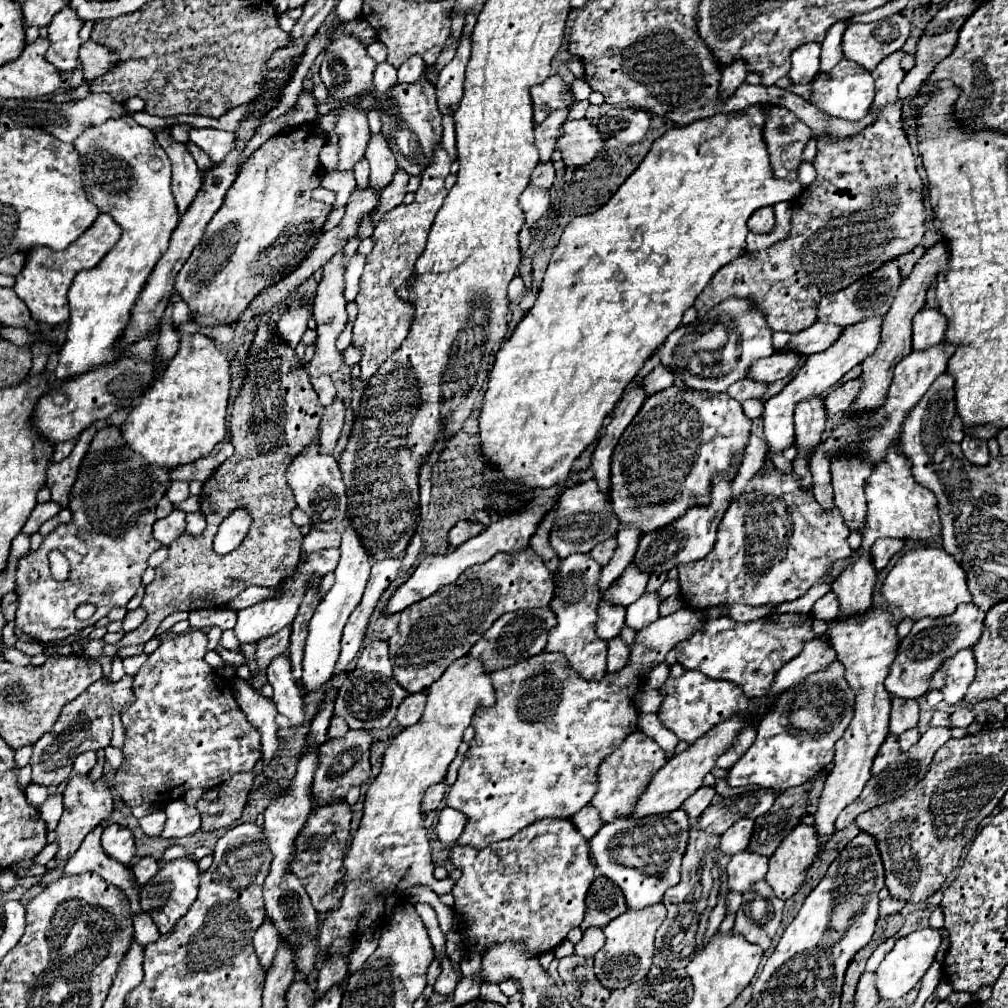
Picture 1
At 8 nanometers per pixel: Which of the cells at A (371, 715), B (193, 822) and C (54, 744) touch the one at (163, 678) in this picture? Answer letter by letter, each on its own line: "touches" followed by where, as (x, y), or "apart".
A: apart
B: touches (172, 800)
C: touches (132, 693)

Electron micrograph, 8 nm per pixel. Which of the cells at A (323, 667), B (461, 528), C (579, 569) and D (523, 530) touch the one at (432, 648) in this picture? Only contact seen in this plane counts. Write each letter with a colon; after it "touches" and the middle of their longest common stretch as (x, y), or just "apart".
A: apart
B: apart
C: touches (553, 590)
D: touches (461, 573)

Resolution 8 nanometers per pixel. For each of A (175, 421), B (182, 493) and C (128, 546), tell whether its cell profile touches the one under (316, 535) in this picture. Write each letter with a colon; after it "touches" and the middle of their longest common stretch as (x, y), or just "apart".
A: apart
B: apart
C: apart

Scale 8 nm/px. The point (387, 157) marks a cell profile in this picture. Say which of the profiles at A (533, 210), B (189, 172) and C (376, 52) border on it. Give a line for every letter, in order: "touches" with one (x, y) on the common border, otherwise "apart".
A: apart
B: apart
C: apart

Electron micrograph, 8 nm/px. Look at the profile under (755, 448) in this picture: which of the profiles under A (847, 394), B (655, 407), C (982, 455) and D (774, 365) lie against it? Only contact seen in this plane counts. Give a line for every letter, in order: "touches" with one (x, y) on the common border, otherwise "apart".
A: apart
B: touches (743, 452)
C: apart
D: apart

